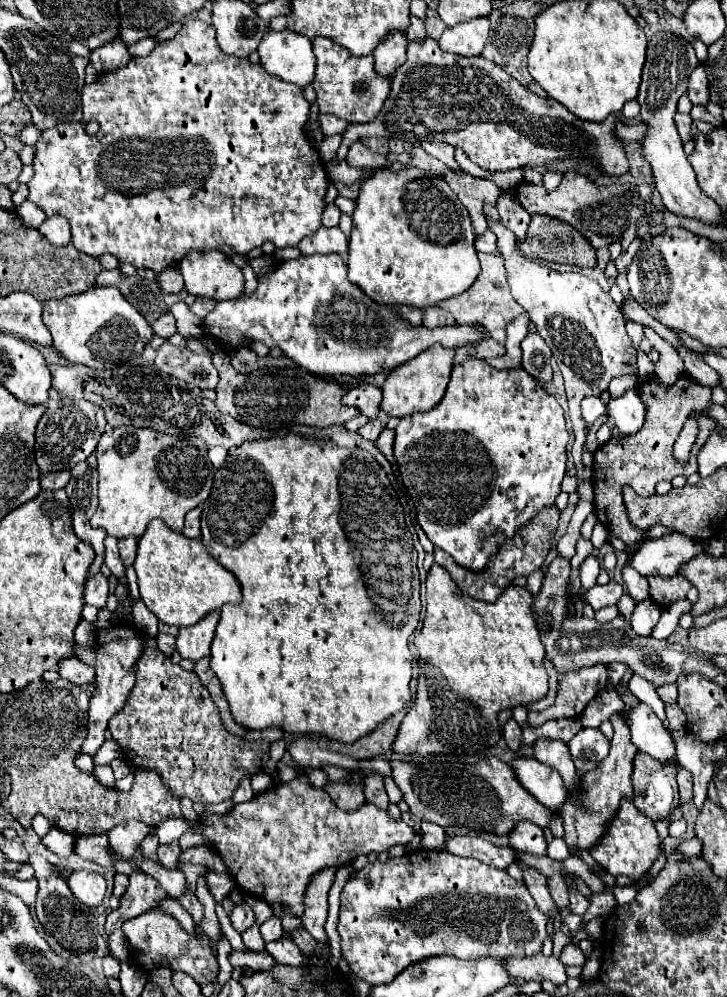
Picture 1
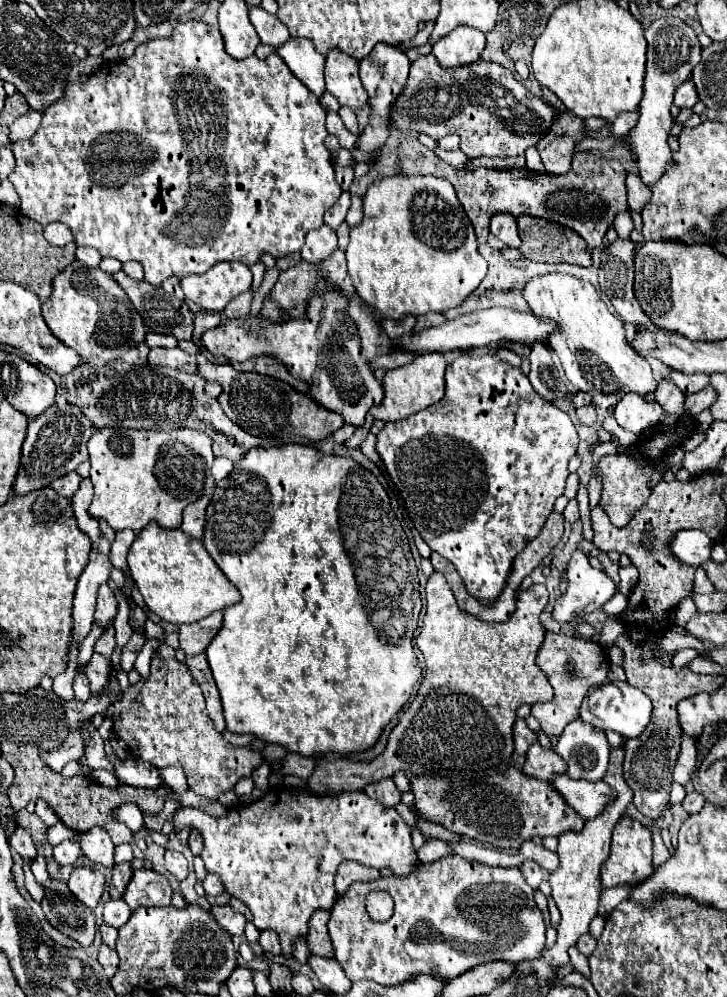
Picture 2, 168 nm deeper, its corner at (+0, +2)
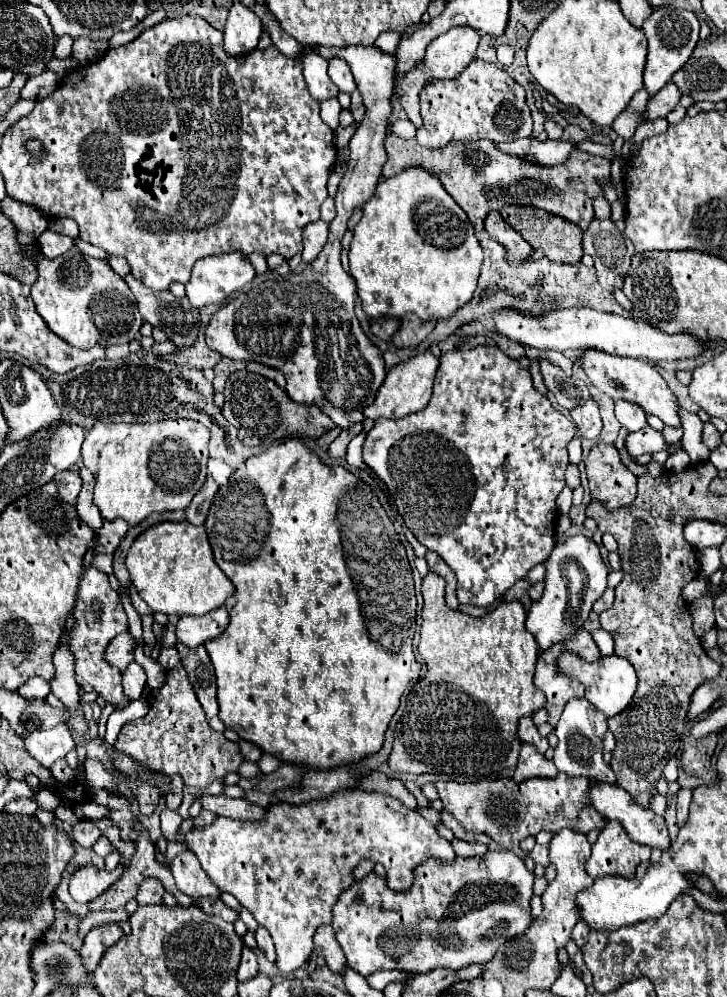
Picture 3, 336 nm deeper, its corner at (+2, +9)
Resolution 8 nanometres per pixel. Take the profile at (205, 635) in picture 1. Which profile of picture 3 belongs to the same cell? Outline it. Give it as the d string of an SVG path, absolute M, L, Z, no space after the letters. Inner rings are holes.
M225 606L205 614L205 616L181 616L177 622L177 642L197 648L205 640L219 636L227 628L227 610Z

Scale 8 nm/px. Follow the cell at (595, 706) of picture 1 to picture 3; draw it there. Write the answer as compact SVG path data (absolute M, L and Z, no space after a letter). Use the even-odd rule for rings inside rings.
M563 652L559 658L557 658L557 668L561 674L565 676L571 676L575 680L583 683L585 686L585 698L599 710L603 712L607 718L613 718L617 714L621 714L631 702L633 702L633 696L637 692L637 674L633 670L633 666L621 658L617 658L617 654L611 654L611 656L603 656L599 662L585 662L583 658L579 658L575 652Z

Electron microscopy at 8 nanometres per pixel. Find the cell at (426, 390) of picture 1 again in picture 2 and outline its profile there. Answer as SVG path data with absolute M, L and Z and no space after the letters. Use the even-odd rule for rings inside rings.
M427 353L427 355L419 355L415 357L409 365L397 367L387 371L385 379L383 379L383 389L385 389L385 397L381 401L379 407L371 409L371 415L379 421L399 421L405 419L433 403L437 403L443 395L445 395L445 359L441 353Z

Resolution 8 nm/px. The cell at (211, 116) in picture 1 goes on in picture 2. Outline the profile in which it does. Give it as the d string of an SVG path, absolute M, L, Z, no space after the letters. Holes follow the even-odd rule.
M191 19L177 23L173 33L165 39L149 39L141 43L129 59L103 63L93 75L89 75L85 83L69 83L67 93L63 93L63 101L57 101L43 111L43 121L37 133L31 139L13 143L15 171L11 173L9 181L19 193L19 209L23 215L41 225L53 221L65 223L73 231L77 245L93 247L103 257L139 261L145 271L145 281L159 287L171 275L201 275L219 261L243 261L245 265L253 265L261 259L261 253L283 259L285 255L303 247L305 235L323 225L323 213L339 199L339 193L343 191L335 181L333 155L323 145L325 137L329 135L325 129L325 113L327 111L321 107L319 99L287 69L285 61L277 57L277 53L271 53L265 59L251 55L249 59L237 61L227 55L219 29Z

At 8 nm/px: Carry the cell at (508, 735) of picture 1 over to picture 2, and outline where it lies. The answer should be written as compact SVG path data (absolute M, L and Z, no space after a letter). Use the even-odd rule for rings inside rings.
M517 719L515 731L513 731L513 739L515 739L515 753L525 755L527 749L537 741L537 733L527 727L525 719Z

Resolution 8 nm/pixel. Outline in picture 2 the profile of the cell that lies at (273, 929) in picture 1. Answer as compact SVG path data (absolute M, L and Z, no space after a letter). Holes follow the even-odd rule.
M261 931L259 937L259 945L271 953L271 955L279 955L281 953L281 943L279 943L279 935L275 931Z

